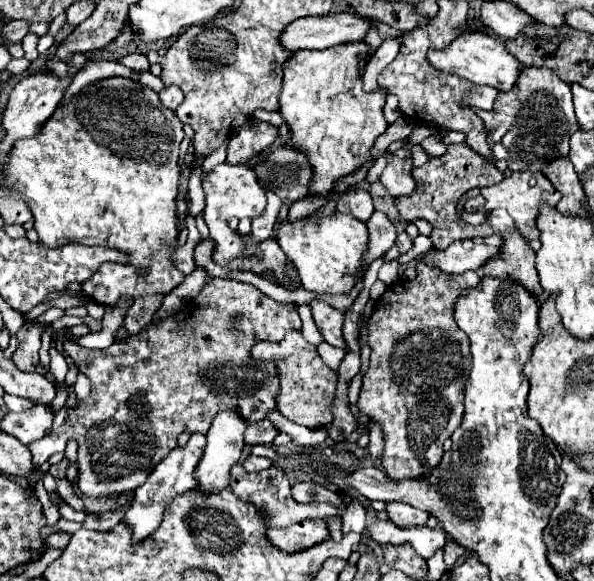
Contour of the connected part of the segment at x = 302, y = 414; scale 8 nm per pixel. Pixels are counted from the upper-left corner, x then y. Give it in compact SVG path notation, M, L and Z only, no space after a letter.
M288 331L284 341L270 343L270 341L256 341L252 347L252 359L256 361L272 361L276 363L278 377L280 377L280 389L276 395L276 407L278 411L288 417L290 421L318 429L332 423L332 401L336 397L336 381L338 371L330 369L322 357L318 355L316 345L308 343L302 337L302 331Z

